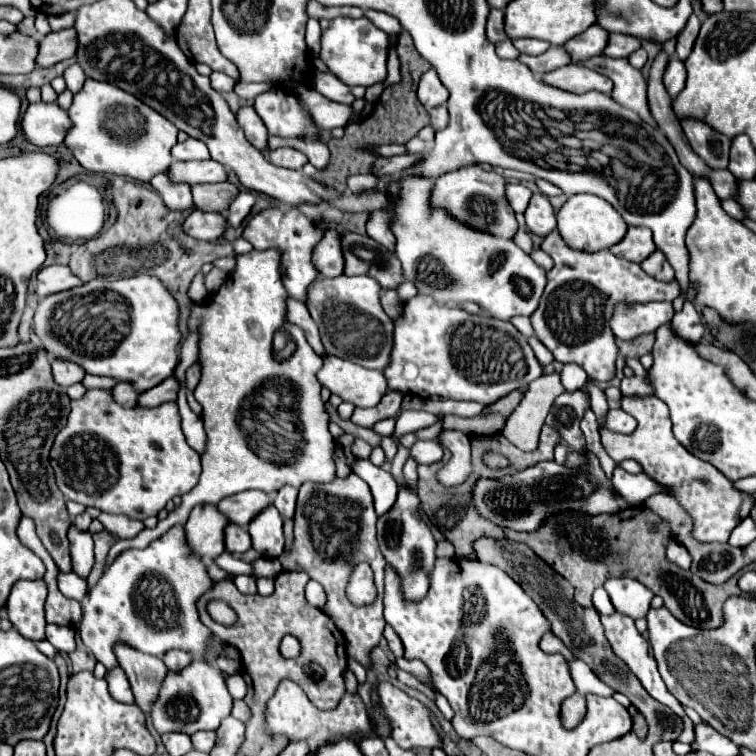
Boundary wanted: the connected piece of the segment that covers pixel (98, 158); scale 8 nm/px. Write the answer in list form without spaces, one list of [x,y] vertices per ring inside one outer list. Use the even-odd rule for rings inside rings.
[[[87,78],[83,88],[75,94],[75,102],[69,108],[69,116],[73,120],[73,128],[65,136],[65,146],[69,146],[73,150],[79,164],[89,172],[101,172],[101,174],[109,172],[109,174],[119,174],[119,176],[129,176],[133,180],[149,182],[159,172],[165,172],[169,168],[171,160],[173,160],[171,158],[171,148],[177,144],[177,128],[169,120],[165,120],[159,112],[155,112],[153,108],[143,104],[139,98],[131,96],[129,92],[123,92],[121,88],[115,88],[113,84],[107,84],[107,82],[103,84],[99,80]],[[127,110],[131,110],[131,112],[135,112],[135,114],[139,114],[143,118],[143,132],[141,134],[137,134],[137,128],[135,128],[133,136],[127,134],[127,130],[129,130],[129,126],[127,126]],[[103,118],[117,118],[115,120],[117,122],[115,130],[111,130],[111,132],[105,130],[103,128]]]

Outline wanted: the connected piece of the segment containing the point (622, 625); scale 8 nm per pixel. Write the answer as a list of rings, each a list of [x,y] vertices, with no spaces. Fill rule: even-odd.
[[[613,612],[613,614],[609,614],[609,616],[601,616],[601,622],[603,622],[603,626],[605,626],[605,636],[607,636],[607,640],[609,640],[609,644],[611,644],[611,648],[613,648],[613,652],[629,666],[629,670],[639,678],[639,682],[641,682],[641,686],[655,698],[655,700],[659,700],[661,704],[665,704],[665,706],[669,706],[681,720],[683,720],[683,734],[679,734],[679,738],[677,738],[677,742],[685,742],[685,744],[691,744],[693,740],[695,740],[695,728],[693,728],[693,722],[687,718],[687,714],[685,714],[685,710],[683,710],[683,706],[679,704],[679,700],[667,690],[667,686],[665,686],[665,682],[661,680],[661,676],[659,676],[659,672],[657,672],[657,664],[655,664],[655,658],[649,654],[649,644],[647,644],[647,640],[639,634],[639,630],[635,628],[635,620],[633,618],[629,618],[629,616],[625,616],[625,614],[619,614],[619,612]]]

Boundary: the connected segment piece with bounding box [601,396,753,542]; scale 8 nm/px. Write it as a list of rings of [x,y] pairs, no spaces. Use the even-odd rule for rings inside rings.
[[[623,396],[621,408],[627,414],[631,414],[639,422],[639,426],[631,436],[601,430],[601,444],[607,450],[607,454],[617,464],[625,458],[633,458],[643,466],[645,474],[651,476],[655,482],[671,486],[675,498],[683,504],[683,508],[687,508],[687,512],[691,512],[693,536],[699,542],[711,542],[711,540],[727,542],[731,530],[745,516],[749,516],[749,512],[753,508],[753,494],[743,494],[743,492],[733,490],[731,480],[727,480],[715,466],[699,460],[697,456],[693,456],[691,452],[685,450],[685,446],[673,436],[669,408],[659,398],[647,396],[647,400],[643,400],[641,396],[639,398]]]

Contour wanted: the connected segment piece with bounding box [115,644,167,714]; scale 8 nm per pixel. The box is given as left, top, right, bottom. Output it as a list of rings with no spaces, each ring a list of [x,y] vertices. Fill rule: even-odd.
[[[123,644],[115,646],[115,654],[119,660],[119,666],[127,674],[127,680],[135,694],[135,704],[145,714],[149,714],[155,700],[159,698],[161,684],[167,676],[167,666],[163,664],[161,658],[143,654],[143,652],[127,648]]]

